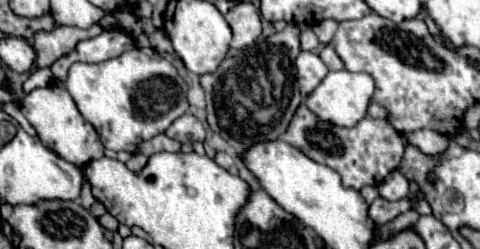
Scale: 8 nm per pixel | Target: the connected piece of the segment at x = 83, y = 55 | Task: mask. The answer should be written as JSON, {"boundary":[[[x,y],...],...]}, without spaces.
{"boundary":[[[121,29],[103,31],[101,35],[97,35],[93,39],[79,41],[69,53],[65,53],[63,57],[59,57],[51,65],[51,71],[53,71],[53,75],[57,79],[65,81],[67,69],[73,63],[77,63],[77,61],[83,61],[83,63],[101,63],[101,61],[119,57],[121,53],[125,53],[125,51],[129,51],[133,47],[135,47],[133,39],[127,33],[123,33]]]}

